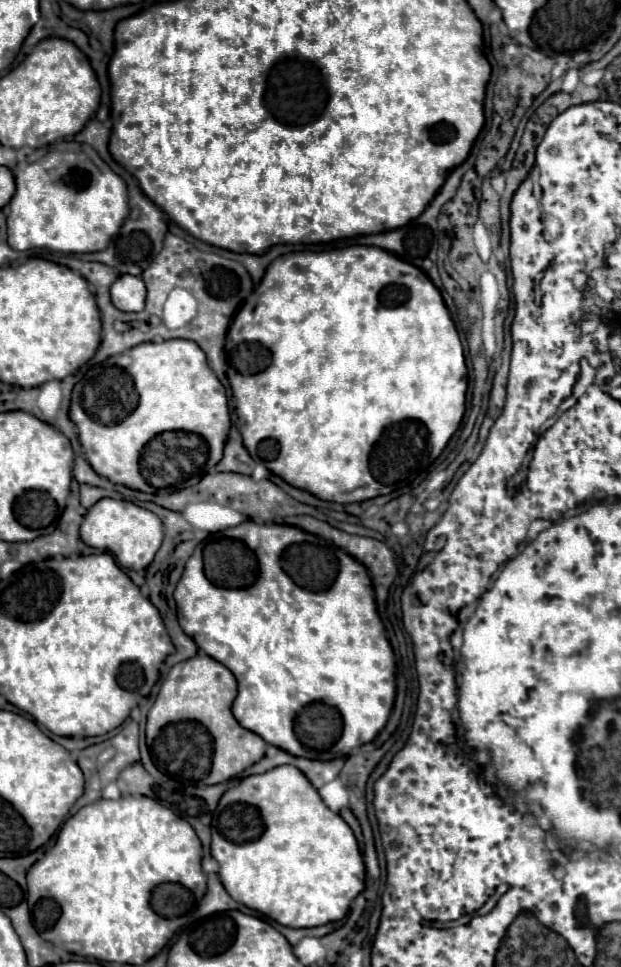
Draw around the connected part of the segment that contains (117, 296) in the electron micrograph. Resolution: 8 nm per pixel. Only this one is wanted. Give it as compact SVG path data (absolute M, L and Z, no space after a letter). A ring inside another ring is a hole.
M121 275L111 287L111 301L121 311L143 311L145 283L135 275Z

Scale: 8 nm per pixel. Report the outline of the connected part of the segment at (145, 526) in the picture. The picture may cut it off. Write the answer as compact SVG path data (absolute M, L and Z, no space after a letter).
M101 499L85 515L81 523L81 539L89 547L113 553L121 567L143 571L153 561L163 543L163 523L151 511L145 511L129 501Z

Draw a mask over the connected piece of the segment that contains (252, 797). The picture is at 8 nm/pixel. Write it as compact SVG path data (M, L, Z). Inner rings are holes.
M281 765L275 767L263 775L251 775L245 777L239 785L231 787L225 791L225 795L221 797L217 809L215 809L215 817L213 817L213 843L211 843L211 853L213 857L219 861L221 869L219 869L219 877L221 883L225 883L225 889L229 891L229 895L247 905L249 909L255 909L257 913L277 921L279 925L285 927L319 927L319 925L327 925L333 921L339 921L345 917L345 913L349 911L351 901L365 889L365 863L357 845L357 839L351 831L351 827L341 819L341 815L333 813L319 797L317 789L307 781L307 777L293 765Z

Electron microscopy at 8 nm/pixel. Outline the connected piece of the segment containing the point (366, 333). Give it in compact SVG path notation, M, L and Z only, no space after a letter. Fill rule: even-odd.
M351 245L337 251L321 251L321 253L305 251L305 253L291 253L289 259L287 255L275 259L233 318L227 333L225 351L229 363L239 373L239 375L229 375L229 381L235 399L237 429L243 435L243 443L249 455L257 463L263 463L269 471L273 471L281 479L285 479L289 485L305 489L325 501L335 501L335 503L365 501L377 495L389 495L397 485L405 483L411 485L417 477L423 479L431 463L439 457L451 435L457 431L465 413L467 365L465 365L463 345L439 289L431 283L431 279L423 271L379 247ZM399 423L405 423L405 437L383 437L389 435L389 427L397 427Z

